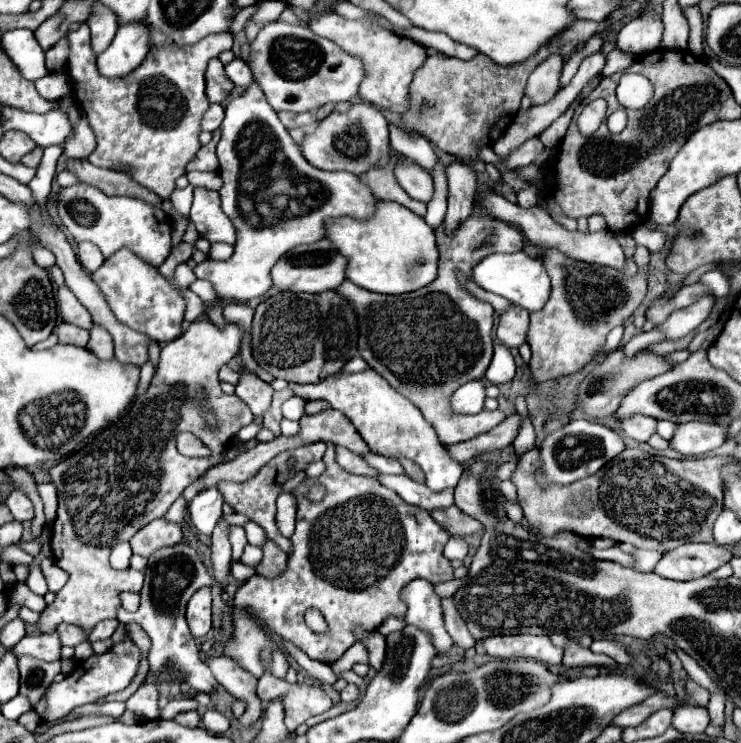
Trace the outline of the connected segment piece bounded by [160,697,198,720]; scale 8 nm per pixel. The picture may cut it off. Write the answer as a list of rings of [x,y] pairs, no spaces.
[[[181,698],[169,702],[160,711],[160,718],[164,720],[172,720],[176,714],[180,712],[186,712],[190,710],[196,710],[198,708],[198,703],[194,698]]]

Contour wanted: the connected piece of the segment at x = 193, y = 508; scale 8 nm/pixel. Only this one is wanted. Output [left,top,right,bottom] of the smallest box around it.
[190,488,224,536]

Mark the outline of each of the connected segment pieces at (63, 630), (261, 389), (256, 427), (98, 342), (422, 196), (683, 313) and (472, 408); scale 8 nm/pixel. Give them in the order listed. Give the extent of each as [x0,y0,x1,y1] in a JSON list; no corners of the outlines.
[[56,624,86,646],[236,370,274,416],[234,424,262,442],[86,324,114,360],[394,160,434,202],[656,296,716,342],[452,380,484,414]]

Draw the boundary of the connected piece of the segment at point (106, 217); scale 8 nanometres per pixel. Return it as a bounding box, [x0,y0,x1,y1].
[58,184,170,268]

